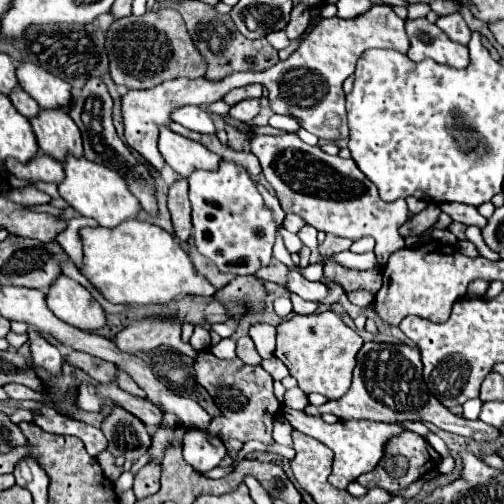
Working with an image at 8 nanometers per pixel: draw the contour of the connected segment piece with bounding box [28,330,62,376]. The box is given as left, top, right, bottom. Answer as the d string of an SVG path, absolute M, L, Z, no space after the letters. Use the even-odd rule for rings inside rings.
M28 330L28 336L30 336L30 350L32 350L32 364L36 368L42 366L52 376L60 374L60 370L62 370L62 356L60 356L58 348L52 346L50 342L46 342L34 330Z

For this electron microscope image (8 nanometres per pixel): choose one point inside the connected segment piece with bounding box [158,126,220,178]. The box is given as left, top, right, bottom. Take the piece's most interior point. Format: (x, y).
(183, 155)

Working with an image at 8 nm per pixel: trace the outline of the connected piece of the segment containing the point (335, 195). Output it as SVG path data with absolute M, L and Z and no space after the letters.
M278 134L278 136L252 136L250 150L260 160L262 172L266 180L274 186L276 196L286 214L298 214L304 218L306 224L314 226L316 230L330 232L342 238L358 240L362 236L372 236L376 240L376 260L382 268L388 262L388 256L400 248L404 248L404 238L400 236L398 228L408 220L408 206L406 200L384 202L380 200L376 186L356 168L356 162L344 160L340 156L328 156L320 146L304 144L296 134Z

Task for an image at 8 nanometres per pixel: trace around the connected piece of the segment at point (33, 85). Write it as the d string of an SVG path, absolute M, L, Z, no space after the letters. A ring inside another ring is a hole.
M20 62L16 66L16 78L20 88L26 90L40 108L62 108L68 112L68 106L72 102L72 90L58 76L52 76L48 70L36 64Z

